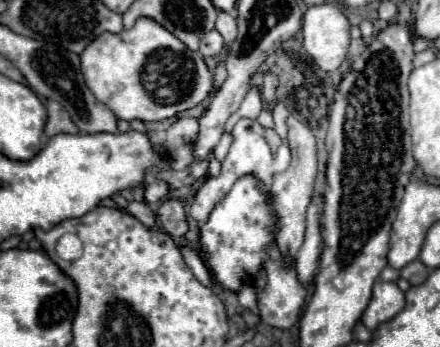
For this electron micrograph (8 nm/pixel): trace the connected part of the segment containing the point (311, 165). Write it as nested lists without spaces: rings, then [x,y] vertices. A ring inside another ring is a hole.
[[[295,116],[287,118],[287,128],[289,128],[289,150],[291,150],[291,164],[285,172],[277,174],[273,178],[273,186],[271,186],[271,194],[273,194],[273,206],[275,206],[275,216],[279,218],[279,226],[275,226],[275,240],[281,248],[281,252],[293,260],[297,250],[303,244],[303,236],[305,236],[305,214],[307,214],[307,206],[311,204],[313,198],[313,184],[315,184],[315,176],[317,176],[317,144],[315,138],[309,130],[309,126],[305,126],[303,122],[299,122]]]

